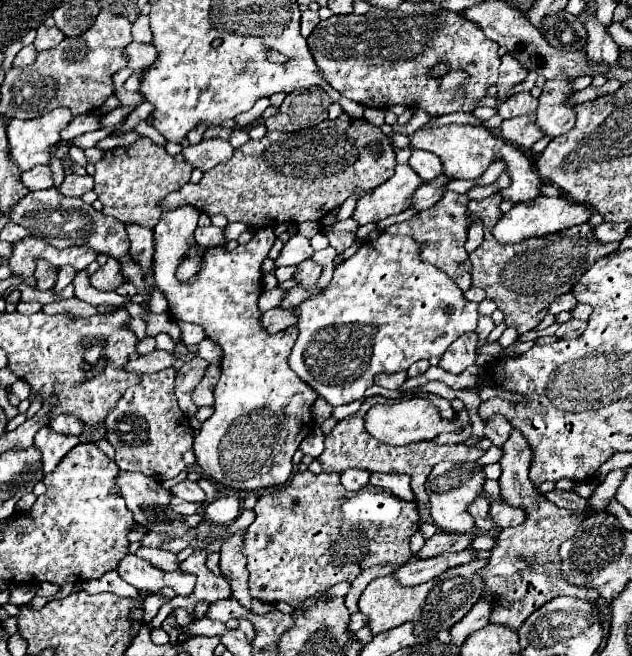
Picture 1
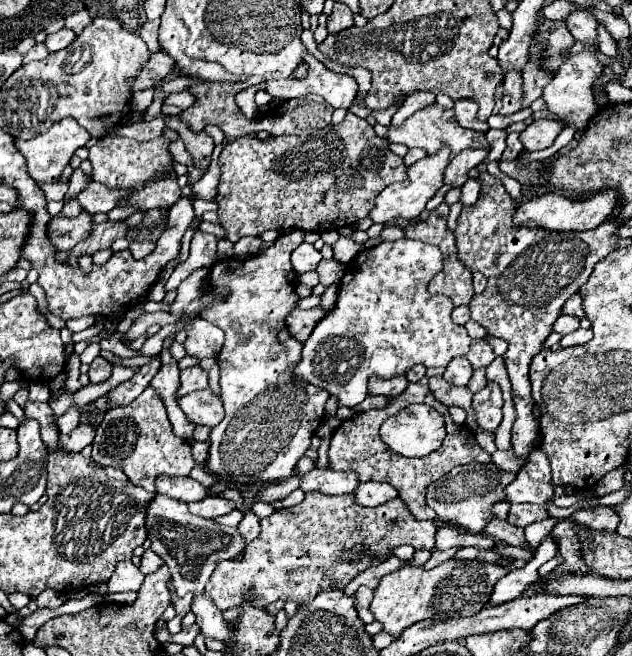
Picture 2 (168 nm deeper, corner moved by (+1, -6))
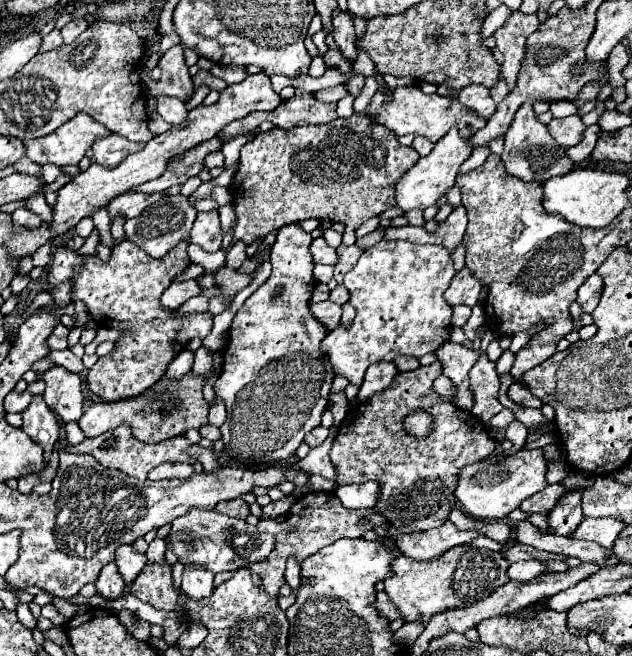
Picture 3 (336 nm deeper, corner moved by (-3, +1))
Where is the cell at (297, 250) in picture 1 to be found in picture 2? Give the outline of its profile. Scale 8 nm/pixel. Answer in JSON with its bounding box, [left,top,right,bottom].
[291,242,321,274]

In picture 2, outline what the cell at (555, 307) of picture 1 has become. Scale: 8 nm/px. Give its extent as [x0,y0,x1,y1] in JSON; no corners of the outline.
[563,292,585,318]

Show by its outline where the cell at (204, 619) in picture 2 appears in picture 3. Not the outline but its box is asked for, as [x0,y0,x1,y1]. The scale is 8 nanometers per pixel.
[183,569,213,601]

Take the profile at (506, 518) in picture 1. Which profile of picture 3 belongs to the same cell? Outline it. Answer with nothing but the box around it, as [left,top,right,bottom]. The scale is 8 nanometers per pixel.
[519,483,565,515]

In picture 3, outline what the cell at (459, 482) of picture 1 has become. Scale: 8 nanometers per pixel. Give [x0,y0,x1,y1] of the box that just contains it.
[455,449,547,521]

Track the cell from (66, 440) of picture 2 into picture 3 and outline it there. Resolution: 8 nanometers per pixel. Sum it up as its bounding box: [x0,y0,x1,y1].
[77,379,209,443]

